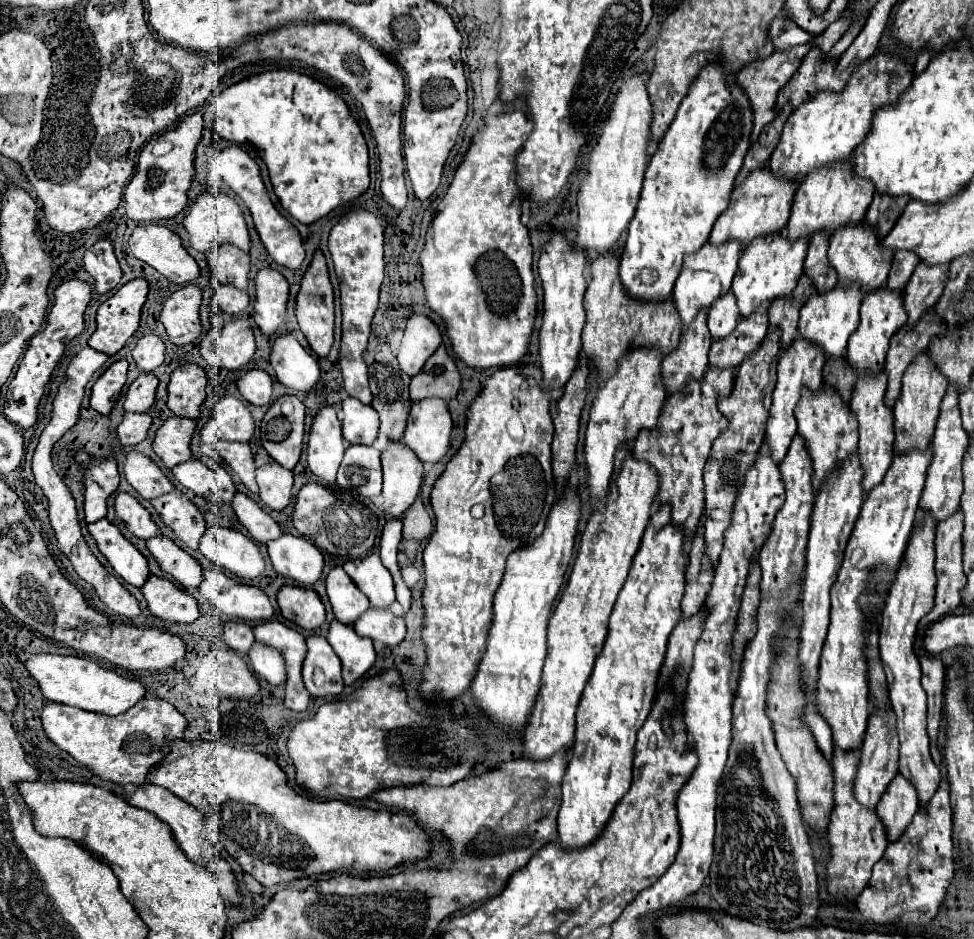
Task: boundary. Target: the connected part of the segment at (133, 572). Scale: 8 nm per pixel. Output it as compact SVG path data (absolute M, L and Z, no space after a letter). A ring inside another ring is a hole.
M101 518L99 522L87 524L89 534L97 542L99 552L107 558L111 568L129 584L141 588L149 576L147 560L145 556L119 532L117 526L113 526L107 518Z

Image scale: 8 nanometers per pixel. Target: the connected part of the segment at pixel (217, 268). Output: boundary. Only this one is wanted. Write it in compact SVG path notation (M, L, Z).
M223 244L219 250L211 250L209 256L211 274L219 278L221 284L233 284L239 290L247 290L249 280L249 254L237 246Z

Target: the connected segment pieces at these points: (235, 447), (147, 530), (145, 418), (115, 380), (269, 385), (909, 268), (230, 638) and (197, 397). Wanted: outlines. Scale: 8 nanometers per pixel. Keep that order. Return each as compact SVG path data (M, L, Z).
M215 442L213 444L219 458L231 466L231 470L241 478L241 482L253 492L257 494L257 482L255 482L255 464L253 464L253 454L249 444L239 444L239 442Z
M117 492L117 498L115 498L115 512L117 512L117 518L123 520L125 528L137 536L137 538L153 538L159 534L159 528L155 526L155 522L151 520L149 512L127 492Z
M125 412L123 422L117 426L117 438L123 446L139 444L139 442L145 440L149 426L151 426L151 416L149 414Z
M117 360L93 384L91 408L103 416L109 416L125 382L127 382L127 360Z
M249 370L245 372L239 382L237 388L241 392L241 396L255 406L267 406L271 404L271 392L273 392L273 380L265 370Z
M897 250L889 278L887 278L887 286L893 290L903 290L917 264L919 264L919 258L915 258L911 250Z
M227 622L225 624L225 644L231 650L235 650L239 654L247 654L253 642L255 642L253 630L245 622Z
M185 364L177 366L171 374L171 382L167 386L169 400L167 406L173 414L183 418L197 418L199 406L205 400L205 370L197 364Z

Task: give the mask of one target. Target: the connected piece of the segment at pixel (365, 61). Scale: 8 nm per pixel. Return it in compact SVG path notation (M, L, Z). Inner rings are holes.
M335 22L319 24L287 24L281 26L279 34L259 34L243 46L235 48L241 62L253 62L255 58L285 58L307 62L325 74L343 82L351 94L361 102L367 122L373 130L379 148L379 168L381 168L381 192L383 198L397 210L407 204L407 186L405 186L405 166L403 166L401 126L403 102L406 85L399 68L377 48L373 48L365 38L355 34L349 26L339 26ZM303 30L303 32L301 32Z

